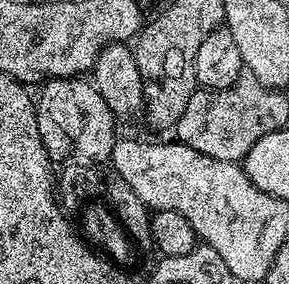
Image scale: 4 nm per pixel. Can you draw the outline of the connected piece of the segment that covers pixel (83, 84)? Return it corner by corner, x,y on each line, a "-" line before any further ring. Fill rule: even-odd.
58,77
45,81
40,91
35,103
37,129
53,163
88,166
90,162
107,163
113,157
118,141
116,117
91,81
83,77

